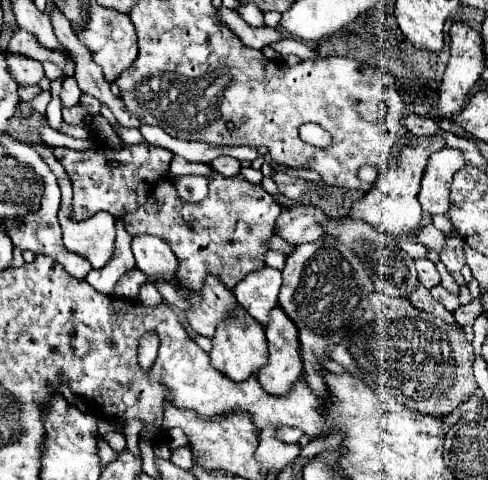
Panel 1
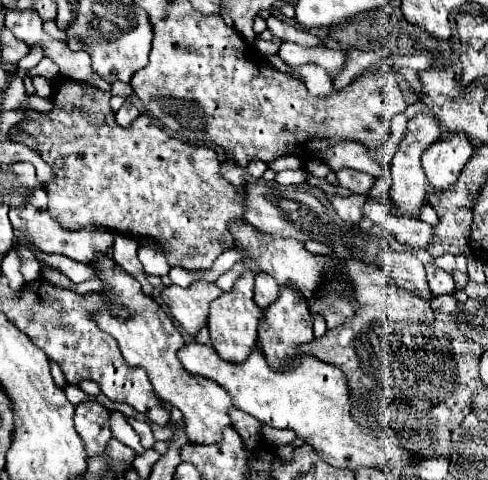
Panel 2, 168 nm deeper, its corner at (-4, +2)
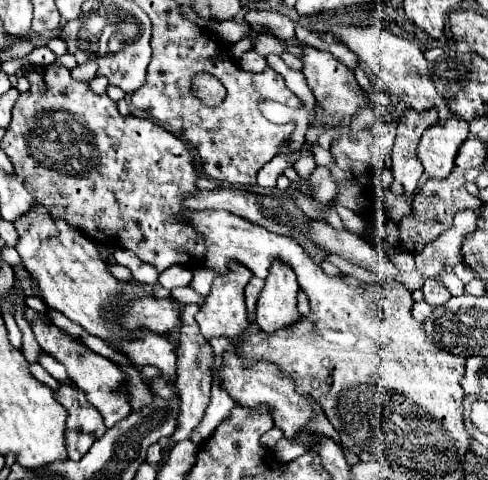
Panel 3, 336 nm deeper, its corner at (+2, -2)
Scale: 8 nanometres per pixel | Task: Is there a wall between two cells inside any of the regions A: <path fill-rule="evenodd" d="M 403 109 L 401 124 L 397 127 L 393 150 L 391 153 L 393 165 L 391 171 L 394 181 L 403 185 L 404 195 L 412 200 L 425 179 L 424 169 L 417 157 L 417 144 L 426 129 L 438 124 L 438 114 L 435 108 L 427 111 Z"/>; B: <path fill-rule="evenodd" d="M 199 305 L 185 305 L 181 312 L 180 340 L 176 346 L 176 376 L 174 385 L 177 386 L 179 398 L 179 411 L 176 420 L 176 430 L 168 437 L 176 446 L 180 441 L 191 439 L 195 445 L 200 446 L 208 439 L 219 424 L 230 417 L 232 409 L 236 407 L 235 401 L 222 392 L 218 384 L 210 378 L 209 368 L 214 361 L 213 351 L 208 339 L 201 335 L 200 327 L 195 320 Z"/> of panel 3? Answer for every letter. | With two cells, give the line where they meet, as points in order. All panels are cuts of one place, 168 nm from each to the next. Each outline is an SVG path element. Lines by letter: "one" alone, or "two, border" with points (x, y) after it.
A: one
B: two, border (213, 381), (209, 402), (204, 410), (204, 415), (190, 433), (190, 438)

